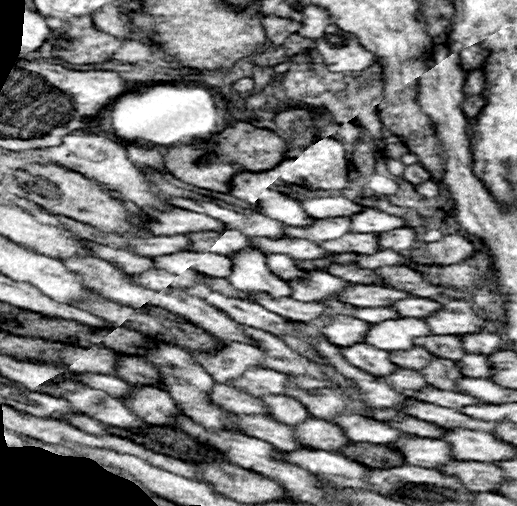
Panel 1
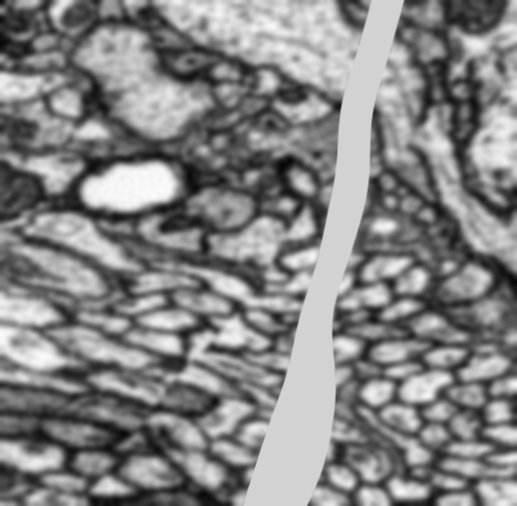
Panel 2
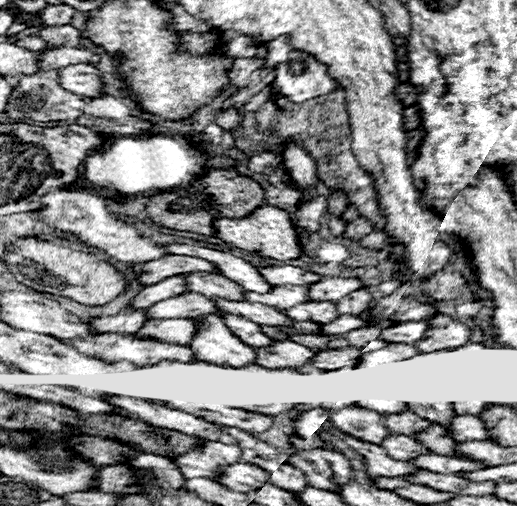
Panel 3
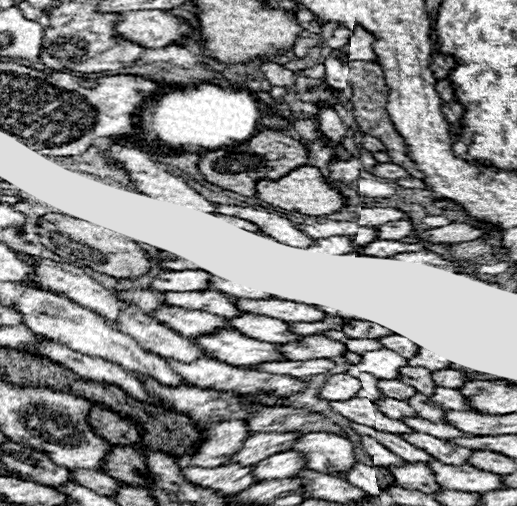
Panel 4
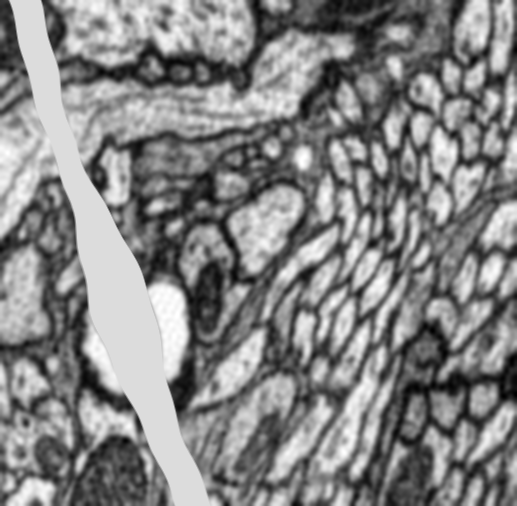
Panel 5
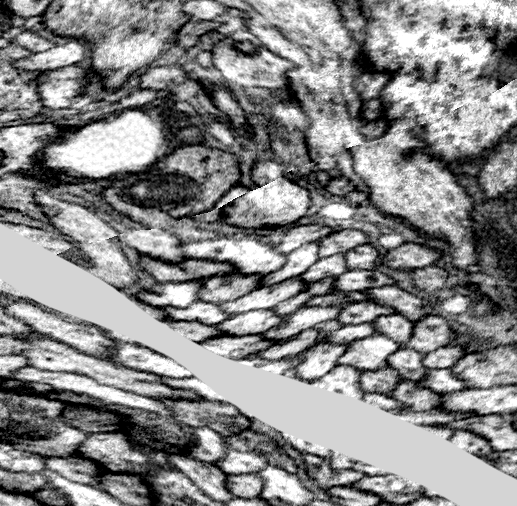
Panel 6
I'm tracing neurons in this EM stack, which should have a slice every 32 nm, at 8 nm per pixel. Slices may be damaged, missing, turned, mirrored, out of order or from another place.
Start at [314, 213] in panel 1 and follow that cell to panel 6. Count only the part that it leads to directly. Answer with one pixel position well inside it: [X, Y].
[302, 235]

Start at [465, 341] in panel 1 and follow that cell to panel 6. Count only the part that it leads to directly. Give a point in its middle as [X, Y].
[448, 357]

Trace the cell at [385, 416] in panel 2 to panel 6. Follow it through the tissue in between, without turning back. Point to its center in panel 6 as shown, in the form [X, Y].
[340, 384]

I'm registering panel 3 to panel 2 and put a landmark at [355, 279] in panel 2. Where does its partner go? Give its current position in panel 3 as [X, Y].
[303, 294]

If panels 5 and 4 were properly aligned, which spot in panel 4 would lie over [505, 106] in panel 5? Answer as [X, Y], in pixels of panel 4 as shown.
[432, 426]

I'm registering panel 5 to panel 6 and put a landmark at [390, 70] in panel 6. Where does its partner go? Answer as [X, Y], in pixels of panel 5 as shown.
[142, 51]

